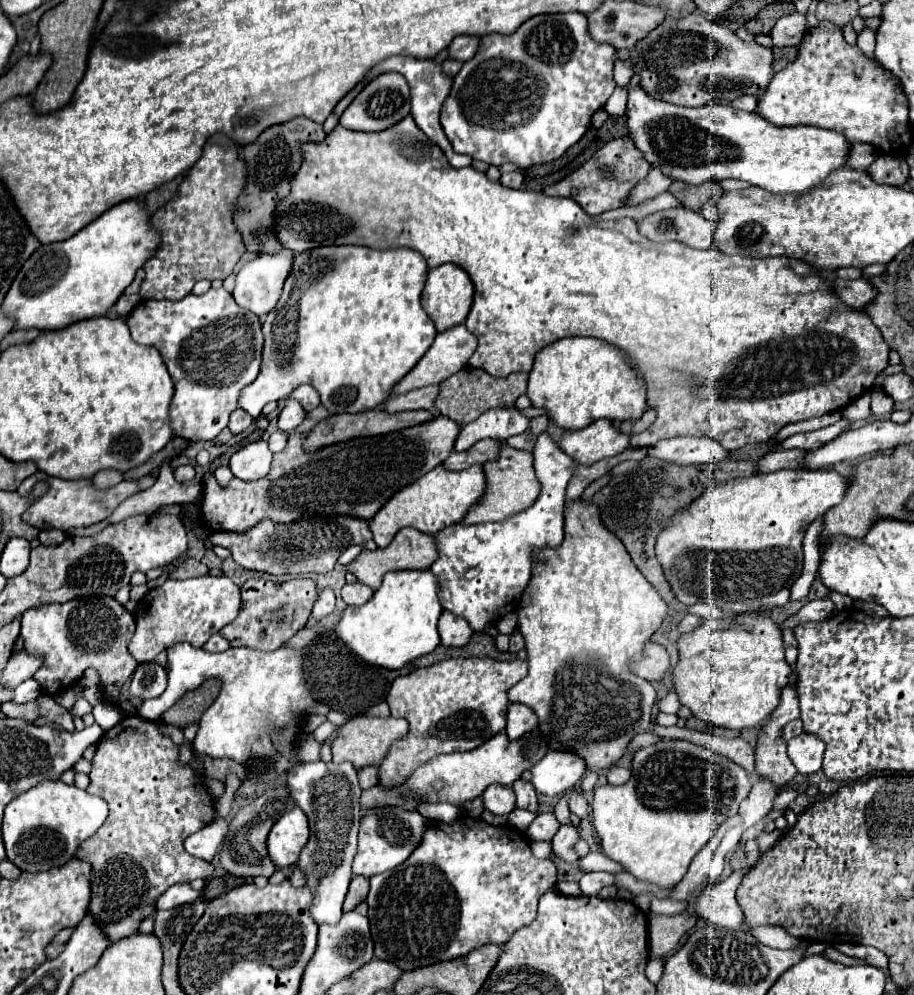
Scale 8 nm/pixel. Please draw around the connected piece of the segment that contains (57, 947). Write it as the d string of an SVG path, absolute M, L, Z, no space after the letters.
M71 928L61 930L61 932L51 940L51 944L47 946L47 956L49 956L49 958L57 958L57 956L63 952L63 948L65 948L67 940L71 938L71 934L73 934L73 930L71 930Z

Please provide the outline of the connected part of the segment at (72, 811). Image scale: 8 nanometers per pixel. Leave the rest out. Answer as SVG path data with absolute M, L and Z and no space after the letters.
M47 780L11 800L3 818L7 860L23 872L45 872L75 858L77 848L93 836L107 818L107 802L61 780Z

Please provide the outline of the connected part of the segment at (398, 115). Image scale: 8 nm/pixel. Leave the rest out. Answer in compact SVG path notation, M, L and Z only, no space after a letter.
M387 72L387 74L381 74L379 78L375 78L373 82L369 82L361 90L361 94L351 102L351 106L339 118L339 124L353 132L383 132L409 116L409 112L411 112L409 102L411 102L411 98L409 98L407 80L401 74Z

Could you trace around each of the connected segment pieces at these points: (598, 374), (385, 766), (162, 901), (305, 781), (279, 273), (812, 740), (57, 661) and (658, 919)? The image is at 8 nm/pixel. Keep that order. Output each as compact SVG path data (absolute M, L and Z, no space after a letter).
M563 338L545 346L529 372L527 396L531 406L545 408L549 418L563 430L581 430L595 420L639 420L645 412L645 386L629 366L625 354L595 338Z
M451 658L437 662L429 668L413 670L407 676L399 676L387 694L387 704L391 708L391 714L399 714L409 722L409 734L395 742L391 746L385 760L379 764L379 784L395 786L401 780L409 778L413 770L427 762L427 758L433 758L435 754L451 754L451 752L467 752L481 744L485 744L489 738L505 730L507 720L507 690L517 684L527 674L527 662L525 660L513 660L513 662L499 662L491 658Z
M175 884L165 894L161 894L157 902L157 910L171 910L183 904L191 904L199 898L199 892L195 892L189 884Z
M301 762L299 766L295 766L295 770L289 770L287 790L293 802L307 814L311 828L309 842L301 850L301 856L297 860L297 868L307 876L305 886L313 894L309 914L317 926L337 924L343 914L341 906L353 878L351 864L357 854L357 832L361 820L361 786L357 770L349 762Z
M283 250L283 254L261 254L247 262L235 280L235 302L257 316L275 308L293 256L295 252Z
M803 732L797 738L787 742L787 754L791 762L795 764L797 772L803 776L815 774L821 768L823 752L825 752L823 740L809 732Z
M83 598L83 600L71 600L65 604L53 604L53 606L41 606L39 610L29 610L23 614L21 620L21 636L25 638L25 650L37 658L41 658L41 668L35 672L35 680L49 696L59 696L61 692L69 690L87 668L95 668L101 676L101 688L109 702L119 700L119 690L125 684L129 676L137 670L139 662L127 652L127 644L135 632L135 618L131 612L127 612L121 604L117 604L113 598Z
M649 914L649 958L667 958L679 938L689 930L687 928L689 914L677 916L651 916Z

